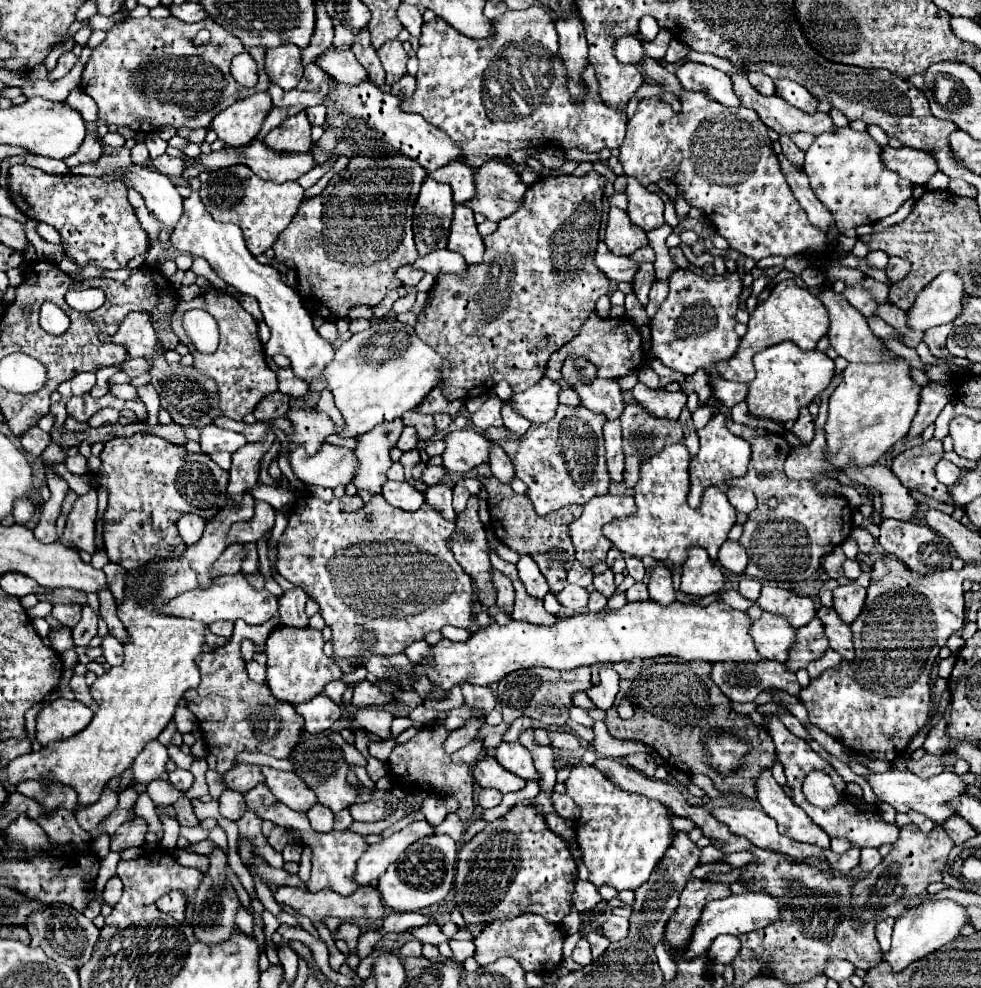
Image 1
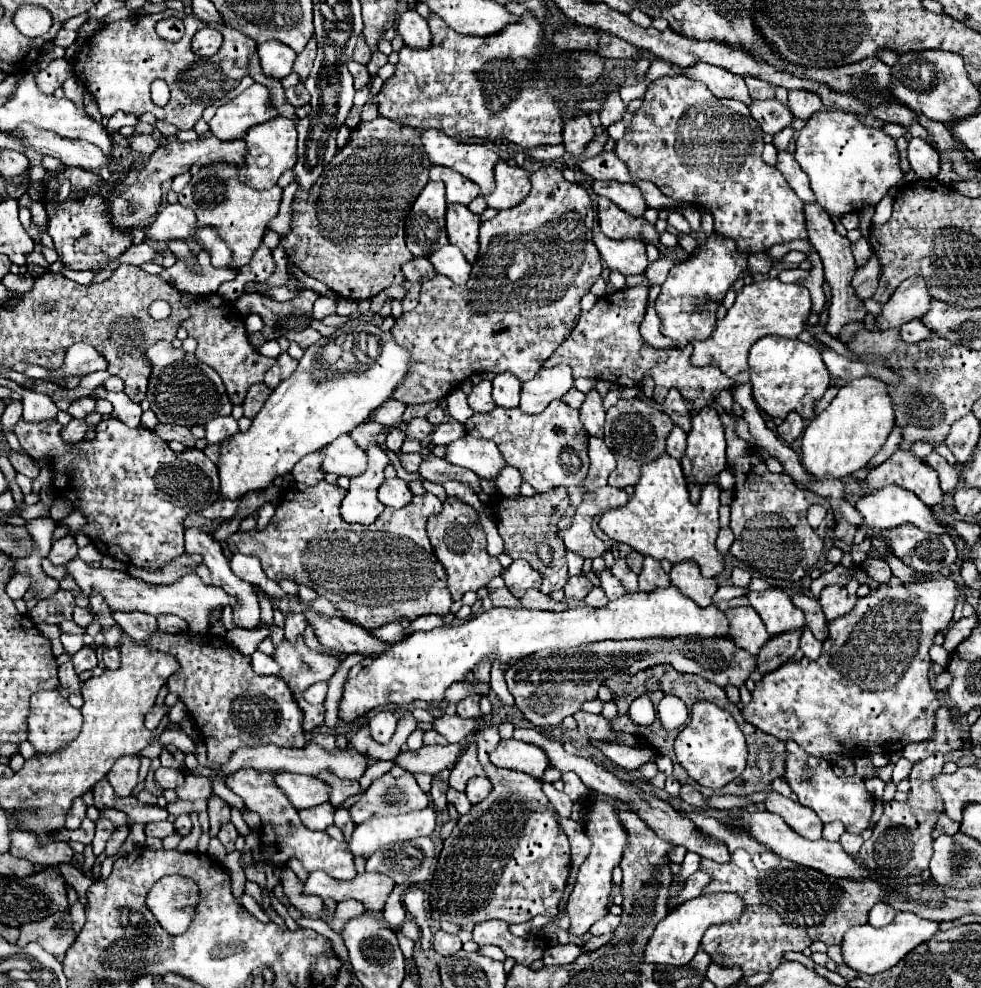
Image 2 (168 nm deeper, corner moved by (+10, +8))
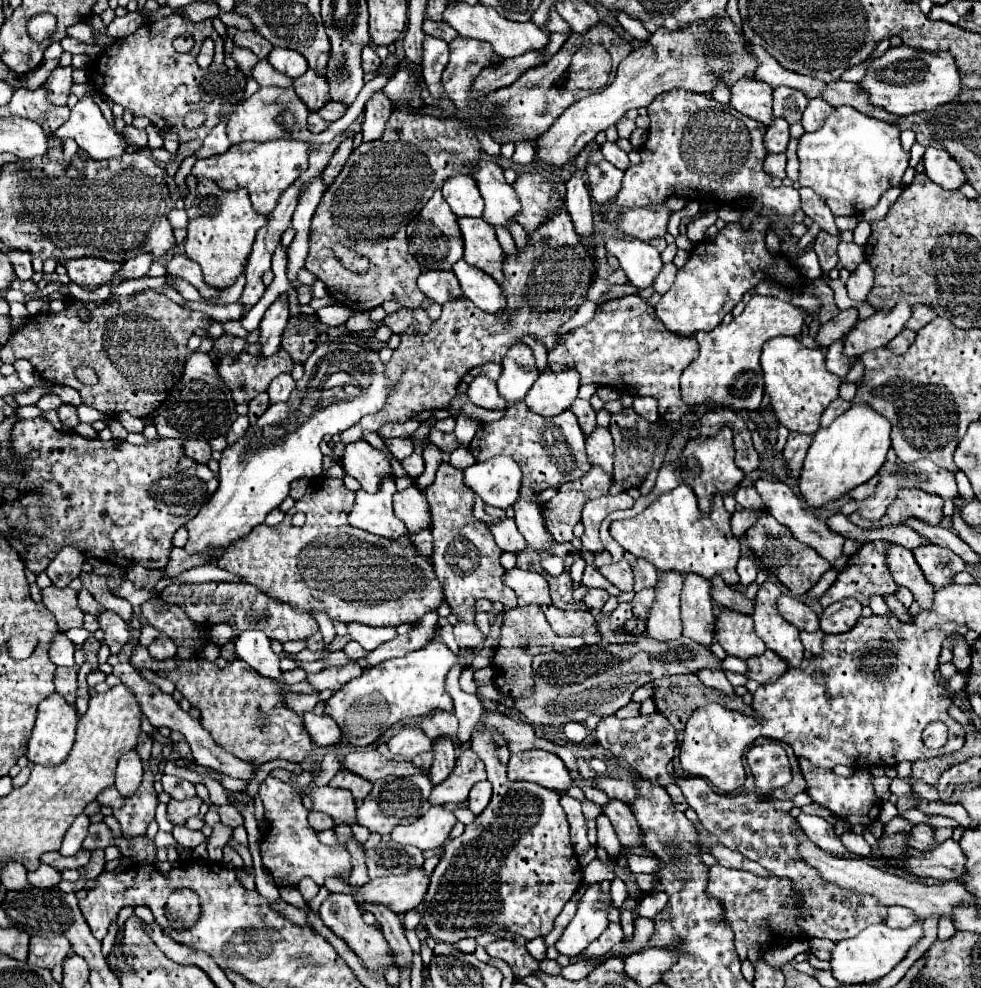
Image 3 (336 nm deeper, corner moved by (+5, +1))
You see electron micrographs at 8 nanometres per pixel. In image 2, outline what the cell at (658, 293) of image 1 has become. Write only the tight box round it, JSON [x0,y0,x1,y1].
[646,257,674,285]

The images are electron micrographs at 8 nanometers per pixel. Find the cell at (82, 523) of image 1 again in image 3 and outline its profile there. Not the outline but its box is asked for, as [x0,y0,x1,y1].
[47,546,85,588]

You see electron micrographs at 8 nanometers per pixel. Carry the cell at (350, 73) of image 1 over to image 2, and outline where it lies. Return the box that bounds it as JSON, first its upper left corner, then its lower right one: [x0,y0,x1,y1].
[348,61,370,89]

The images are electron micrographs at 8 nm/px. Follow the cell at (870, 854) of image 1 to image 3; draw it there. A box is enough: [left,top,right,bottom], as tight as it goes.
[841,832,871,858]

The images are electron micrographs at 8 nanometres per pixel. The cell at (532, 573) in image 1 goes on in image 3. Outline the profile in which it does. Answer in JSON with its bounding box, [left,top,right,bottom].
[503,568,549,606]

